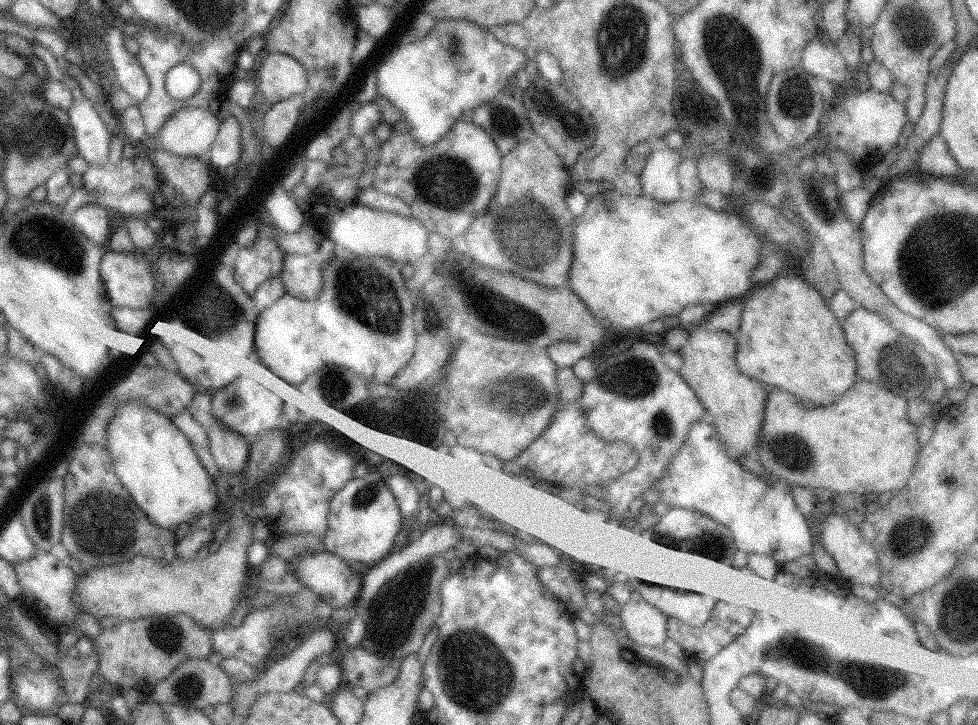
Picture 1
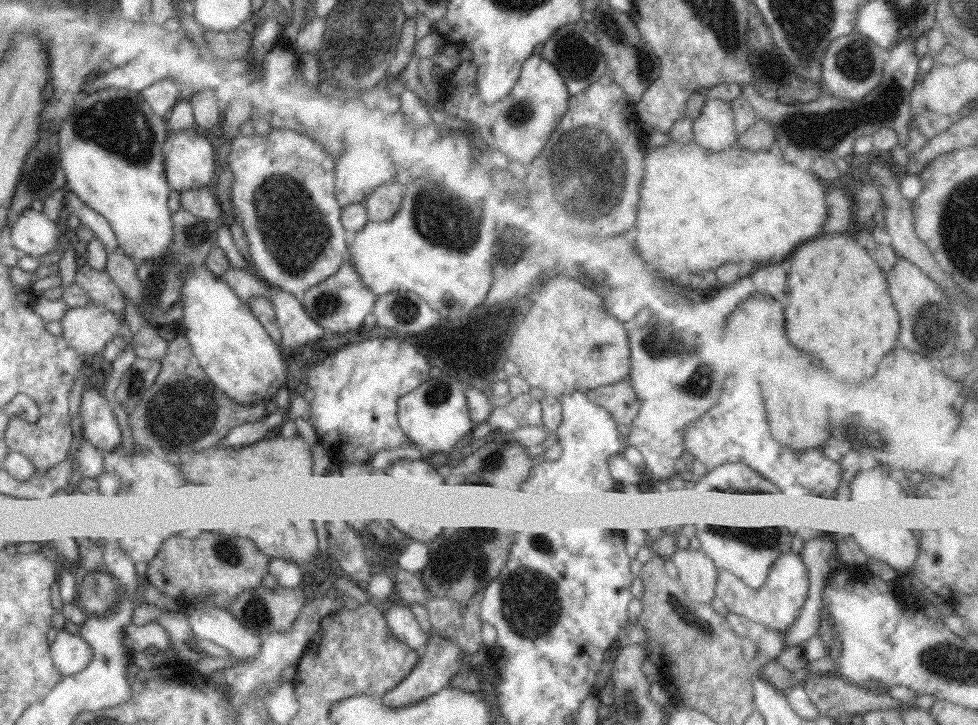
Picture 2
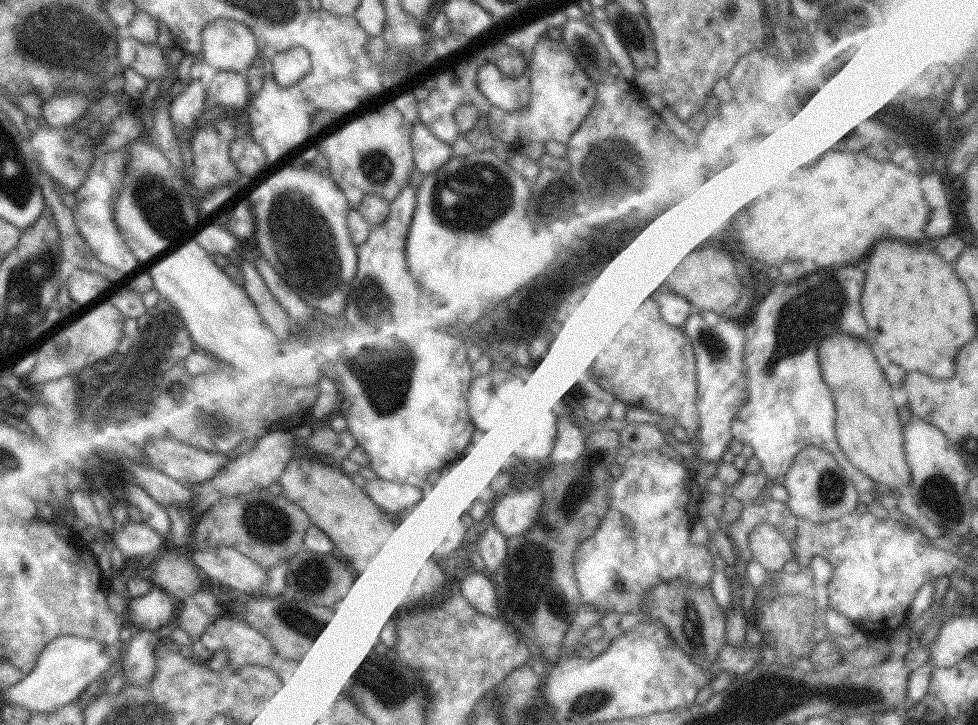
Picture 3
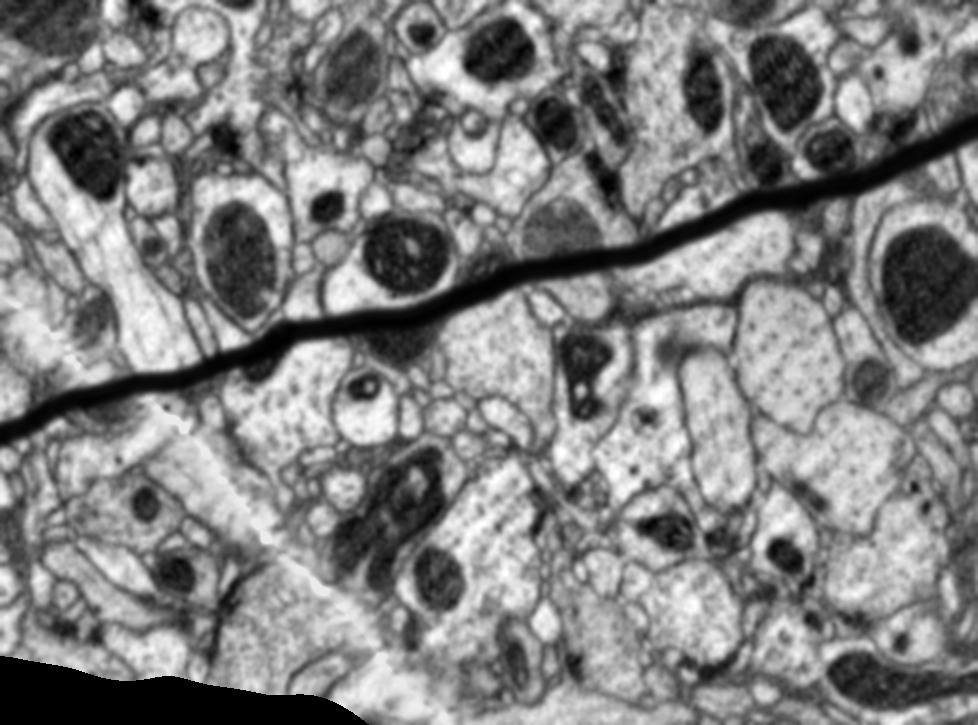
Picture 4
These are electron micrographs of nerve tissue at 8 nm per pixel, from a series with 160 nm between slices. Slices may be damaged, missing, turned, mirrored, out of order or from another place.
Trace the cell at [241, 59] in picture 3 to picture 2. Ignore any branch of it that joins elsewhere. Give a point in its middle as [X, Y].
[226, 5]

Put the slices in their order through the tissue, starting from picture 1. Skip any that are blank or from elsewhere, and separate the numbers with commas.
1, 2, 4, 3

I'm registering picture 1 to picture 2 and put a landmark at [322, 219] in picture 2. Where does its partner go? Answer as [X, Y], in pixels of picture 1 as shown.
[229, 296]

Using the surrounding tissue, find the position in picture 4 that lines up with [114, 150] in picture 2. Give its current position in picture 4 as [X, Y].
[74, 160]

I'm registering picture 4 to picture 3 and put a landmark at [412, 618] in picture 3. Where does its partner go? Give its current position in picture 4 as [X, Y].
[244, 590]

